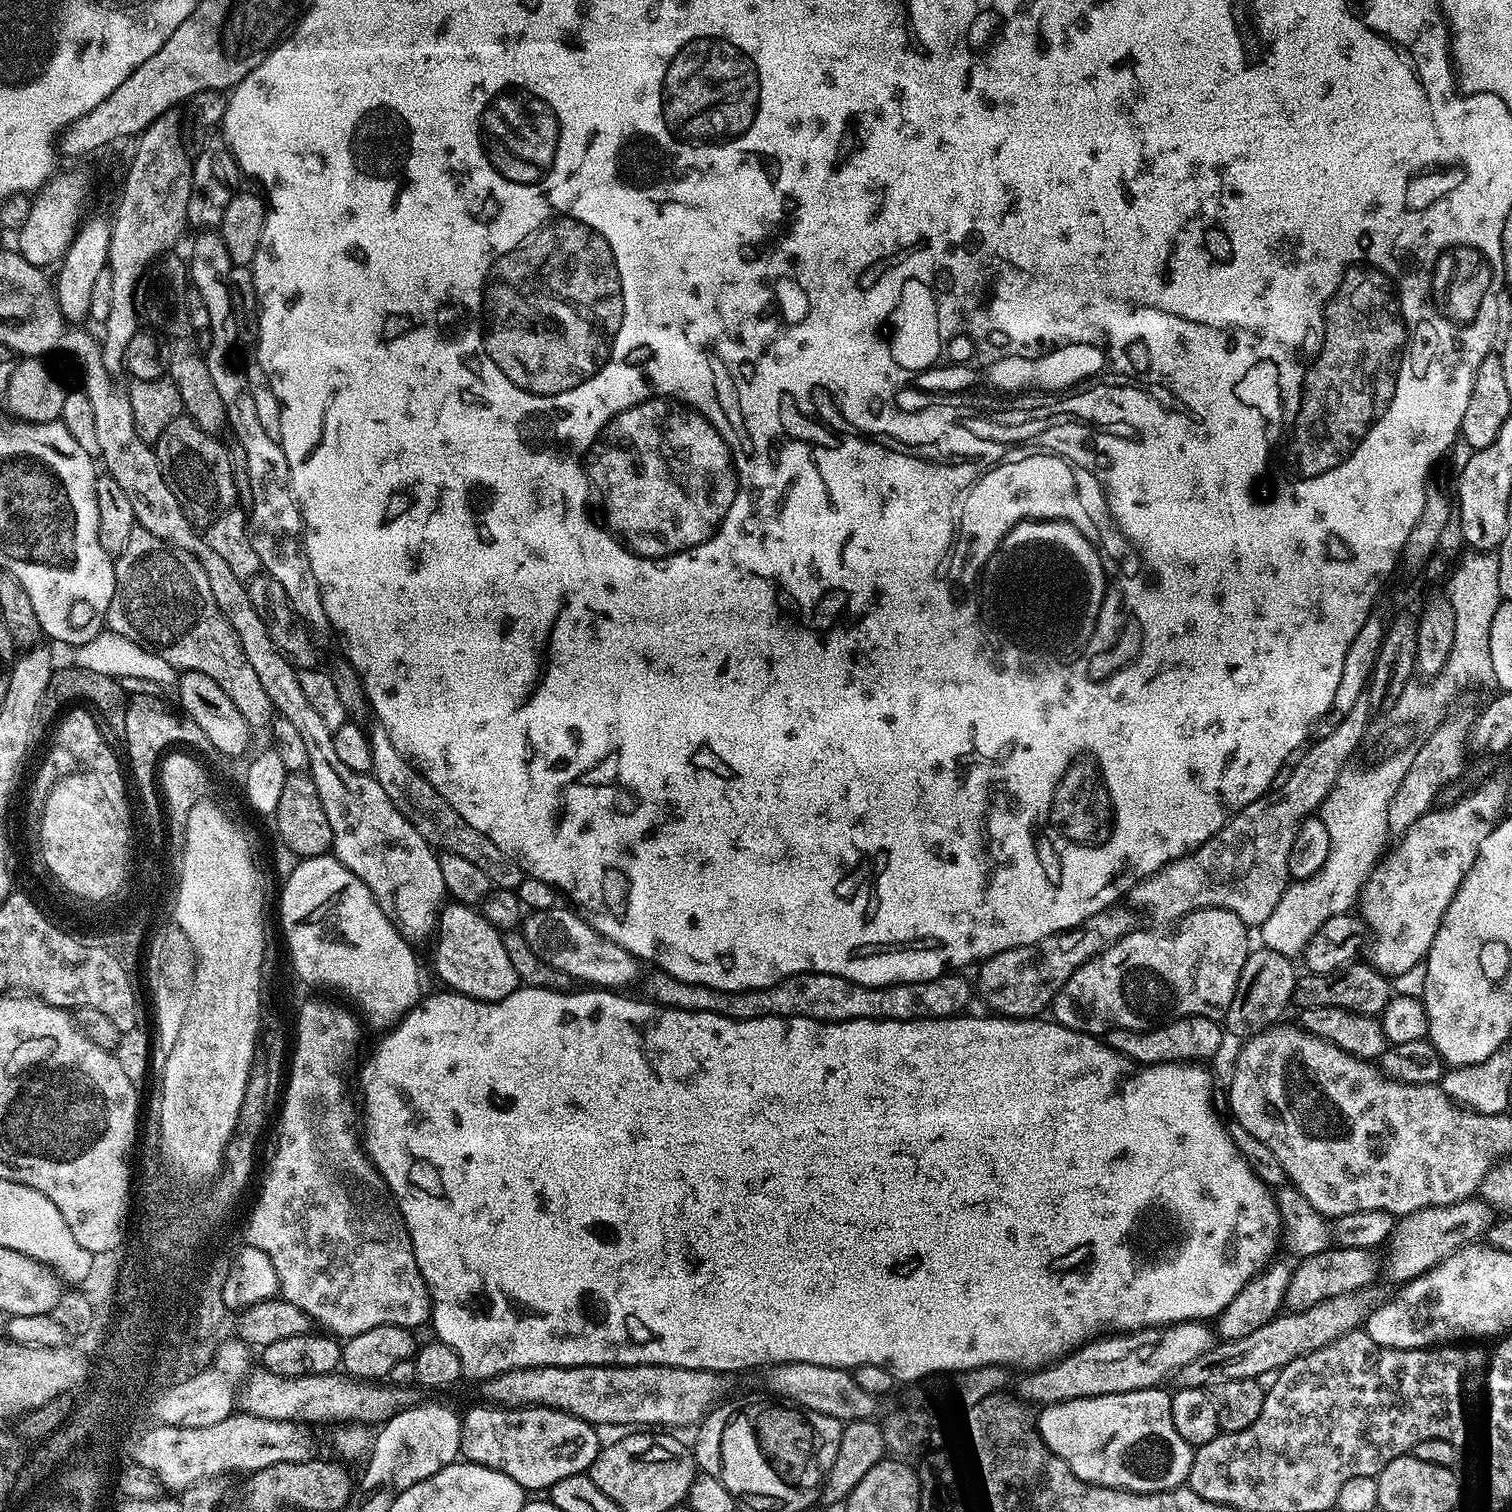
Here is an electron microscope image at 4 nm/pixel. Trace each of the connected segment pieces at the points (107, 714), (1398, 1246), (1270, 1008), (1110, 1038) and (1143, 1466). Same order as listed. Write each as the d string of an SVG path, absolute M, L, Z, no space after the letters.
M79 666L57 667L46 686L46 694L42 694L40 699L36 728L42 730L52 719L55 721L61 710L69 706L79 706L93 716L94 722L98 722L98 730L102 730L102 738L106 738L108 745L120 750L124 748L126 742L126 710L129 699L130 696L124 692L120 681L114 676L94 674L94 670L86 670Z
M1478 1198L1462 1200L1446 1207L1423 1208L1401 1217L1390 1237L1390 1245L1392 1244L1392 1250L1398 1257L1399 1283L1408 1283L1440 1264L1460 1247L1479 1239L1487 1231L1493 1218L1493 1209Z
M1263 946L1249 951L1246 962L1242 966L1242 974L1236 983L1234 998L1230 1002L1230 1010L1223 1018L1227 1031L1239 1038L1257 1036L1267 1028L1273 1027L1276 1020L1292 1004L1294 986L1298 979L1298 971L1289 957L1278 954Z
M1187 1016L1170 1020L1148 1032L1112 1028L1106 1033L1106 1042L1116 1052L1121 1052L1133 1065L1183 1064L1185 1062L1208 1062L1211 1056L1220 1052L1226 1032L1217 1021L1205 1016Z
M1157 1386L1041 1407L1038 1412L1040 1437L1054 1455L1069 1464L1078 1479L1088 1484L1119 1488L1122 1492L1173 1492L1175 1488L1187 1485L1194 1448L1186 1442L1186 1438L1182 1438L1182 1434L1178 1434L1172 1417L1172 1398L1164 1390Z

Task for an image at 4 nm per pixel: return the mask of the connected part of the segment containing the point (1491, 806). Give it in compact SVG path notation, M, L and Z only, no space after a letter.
M1492 776L1489 780L1484 780L1477 786L1473 792L1465 794L1461 800L1453 802L1449 808L1440 808L1441 806L1433 807L1431 812L1425 814L1422 818L1414 824L1414 826L1408 828L1408 831L1403 833L1400 846L1391 854L1391 852L1376 865L1376 869L1368 876L1368 881L1364 884L1364 889L1360 892L1360 898L1358 901L1358 912L1362 917L1365 924L1370 929L1371 944L1370 952L1372 948L1372 957L1370 957L1371 963L1376 969L1389 978L1395 978L1395 976L1404 976L1411 968L1416 968L1425 963L1430 946L1434 942L1434 934L1438 934L1438 926L1442 922L1442 918L1446 914L1446 910L1450 906L1450 902L1454 898L1454 894L1462 882L1466 878L1466 874L1470 870L1470 866L1474 866L1474 858L1478 858L1478 846L1482 846L1482 842L1486 839L1486 834L1490 834L1490 830L1494 830L1494 826L1500 823L1506 815L1506 807L1508 804L1508 780L1504 776Z

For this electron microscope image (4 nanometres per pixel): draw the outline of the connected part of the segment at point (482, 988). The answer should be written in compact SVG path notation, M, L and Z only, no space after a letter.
M448 902L441 907L440 915L436 922L434 940L436 945L432 948L432 968L436 976L441 980L441 985L447 986L451 991L461 992L464 996L472 996L476 1000L497 1001L509 996L516 991L518 981L514 974L514 965L506 954L504 938L499 928L496 928L487 918L483 911L467 904Z

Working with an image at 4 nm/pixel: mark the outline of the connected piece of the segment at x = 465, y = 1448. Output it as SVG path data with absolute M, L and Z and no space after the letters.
M480 1402L477 1408L463 1413L460 1456L469 1464L481 1464L506 1474L506 1478L514 1478L525 1490L550 1490L562 1478L587 1473L602 1447L596 1432L599 1431L582 1418L559 1412L557 1408L505 1408Z

